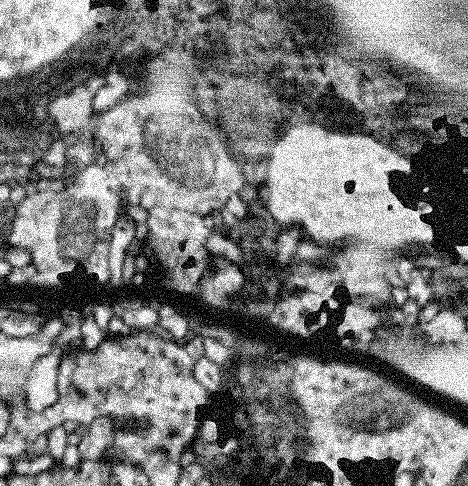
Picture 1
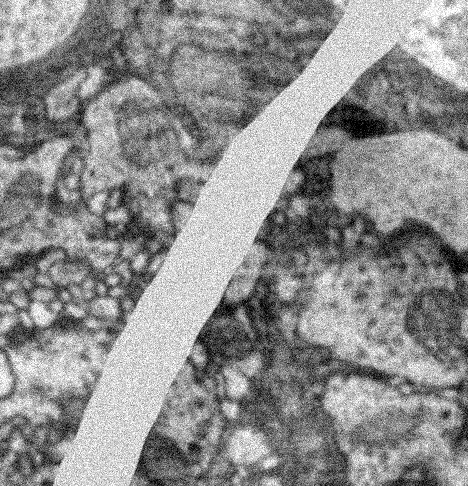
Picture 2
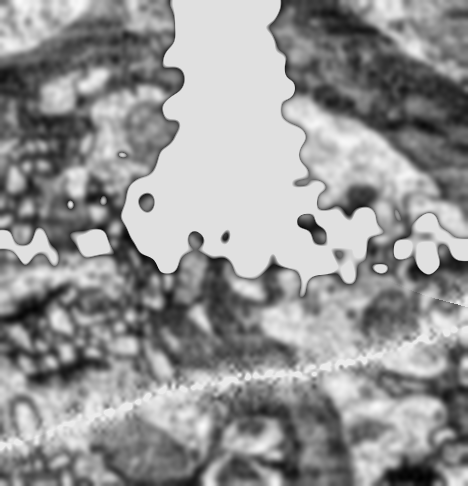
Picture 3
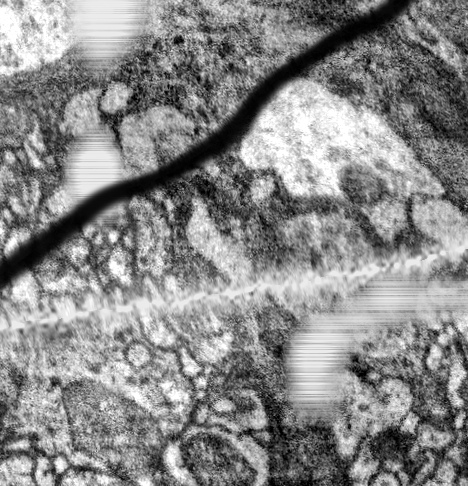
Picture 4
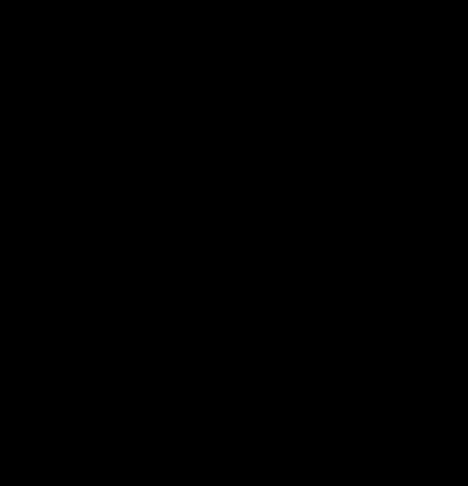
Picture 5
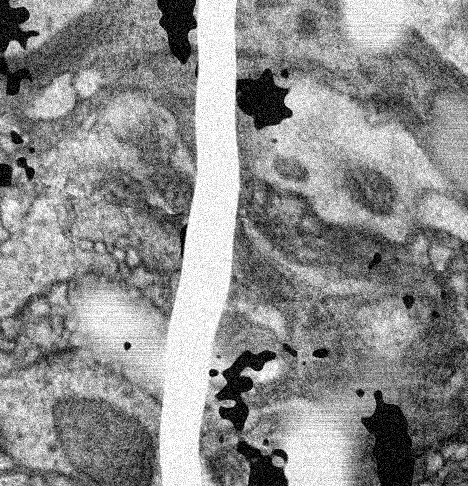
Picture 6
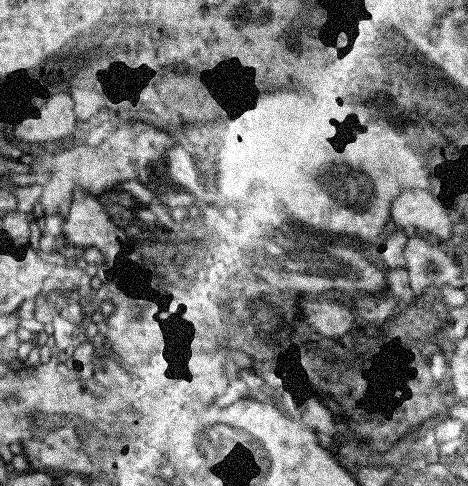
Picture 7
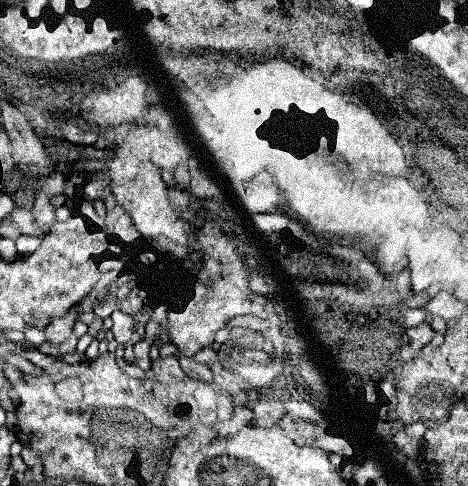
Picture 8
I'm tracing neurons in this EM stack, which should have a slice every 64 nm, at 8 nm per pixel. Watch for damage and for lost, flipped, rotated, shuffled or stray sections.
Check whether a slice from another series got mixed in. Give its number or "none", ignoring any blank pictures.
none

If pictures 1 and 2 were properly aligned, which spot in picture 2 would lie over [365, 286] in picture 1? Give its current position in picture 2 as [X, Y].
[437, 283]

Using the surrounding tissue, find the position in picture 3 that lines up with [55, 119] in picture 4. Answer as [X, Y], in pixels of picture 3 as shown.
[29, 100]

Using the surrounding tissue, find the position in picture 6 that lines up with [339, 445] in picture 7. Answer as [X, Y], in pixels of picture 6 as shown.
[357, 468]

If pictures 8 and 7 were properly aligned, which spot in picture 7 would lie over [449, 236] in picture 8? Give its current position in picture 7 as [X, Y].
[467, 245]

